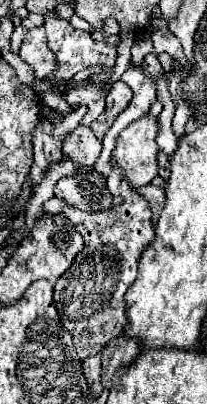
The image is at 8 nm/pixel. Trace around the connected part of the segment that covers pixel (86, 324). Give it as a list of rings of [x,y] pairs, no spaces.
[[[130,185],[128,199],[111,210],[85,213],[57,197],[51,197],[43,207],[49,213],[63,213],[77,225],[77,231],[85,239],[83,251],[77,255],[69,271],[65,271],[65,275],[61,275],[61,279],[55,283],[55,303],[61,323],[73,335],[77,357],[85,359],[87,355],[97,353],[101,345],[119,337],[127,323],[123,295],[135,281],[137,263],[143,249],[153,239],[151,209],[145,198]]]

